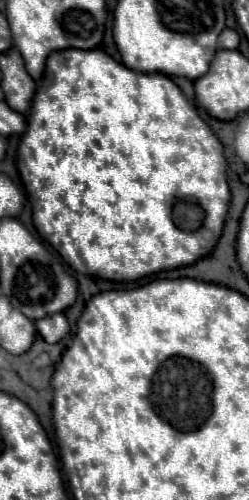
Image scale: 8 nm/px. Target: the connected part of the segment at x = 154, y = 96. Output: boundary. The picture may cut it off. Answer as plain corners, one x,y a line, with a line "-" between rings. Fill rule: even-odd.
63,49
63,51
53,51
53,55
49,55
43,83
27,115
27,133
19,145
17,167
33,207
33,223
35,223
35,229
39,229
37,233
45,241
49,241
75,271
83,275
99,277
99,279
109,279
109,281
135,281
157,271
177,269
181,265
183,267
193,265
197,259
211,253
223,231
223,223
225,223
225,215
231,199
223,147
219,139
213,135
211,127
197,115
197,109
185,99
181,89
167,75
157,75
157,73
141,75
117,63
113,57
101,49

